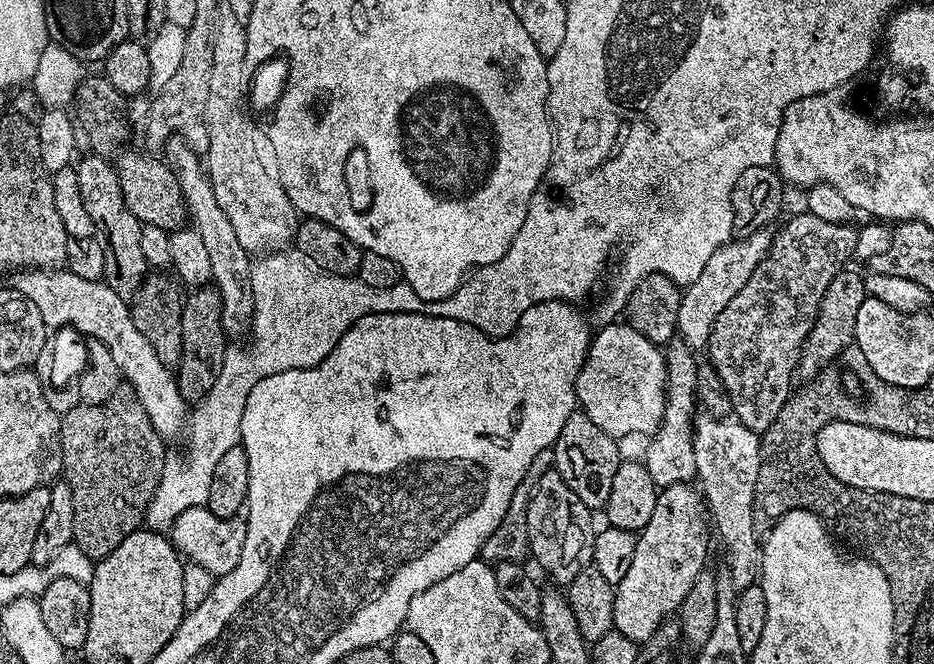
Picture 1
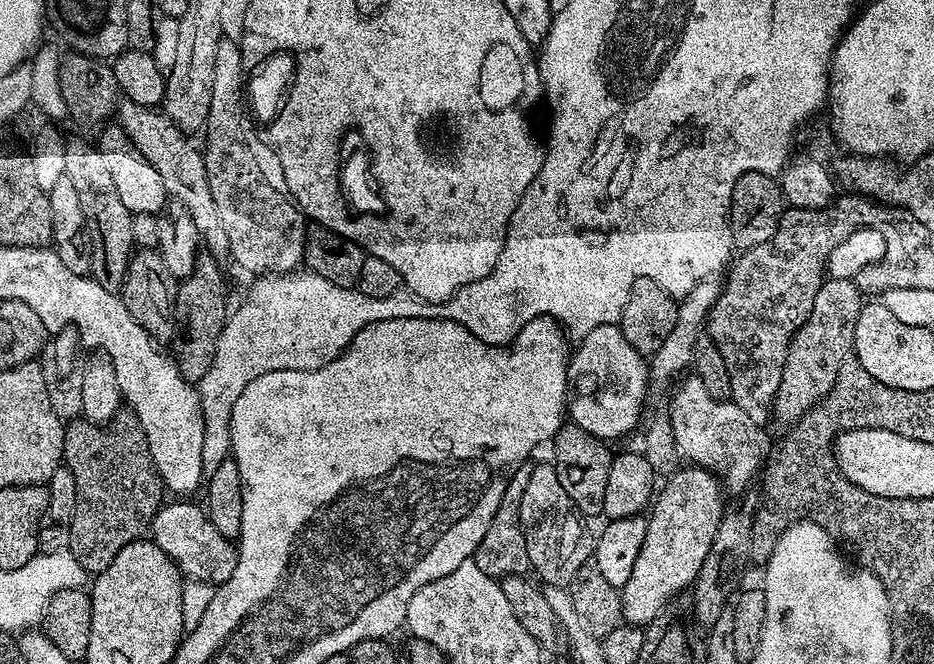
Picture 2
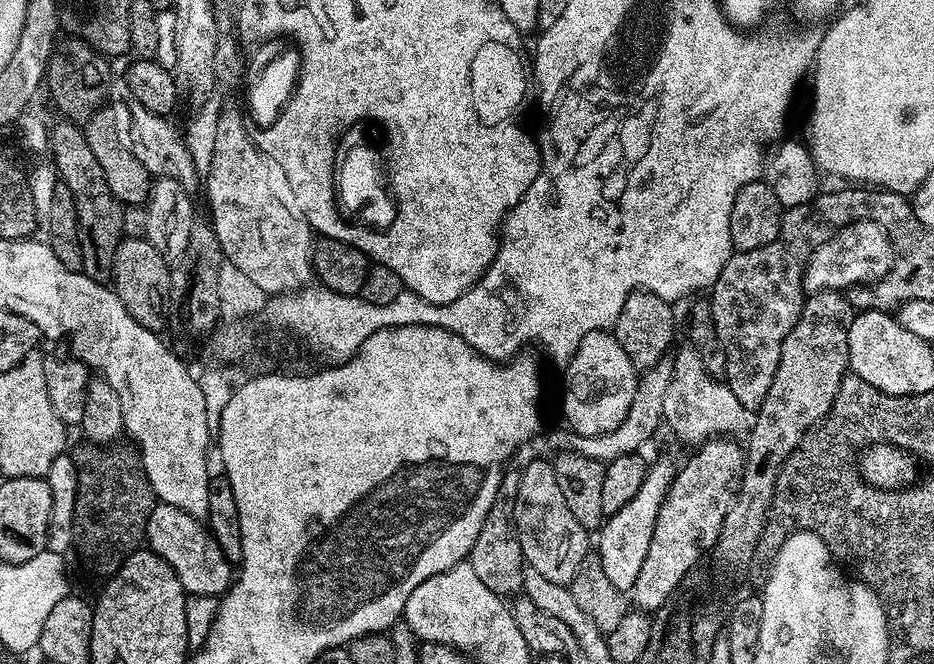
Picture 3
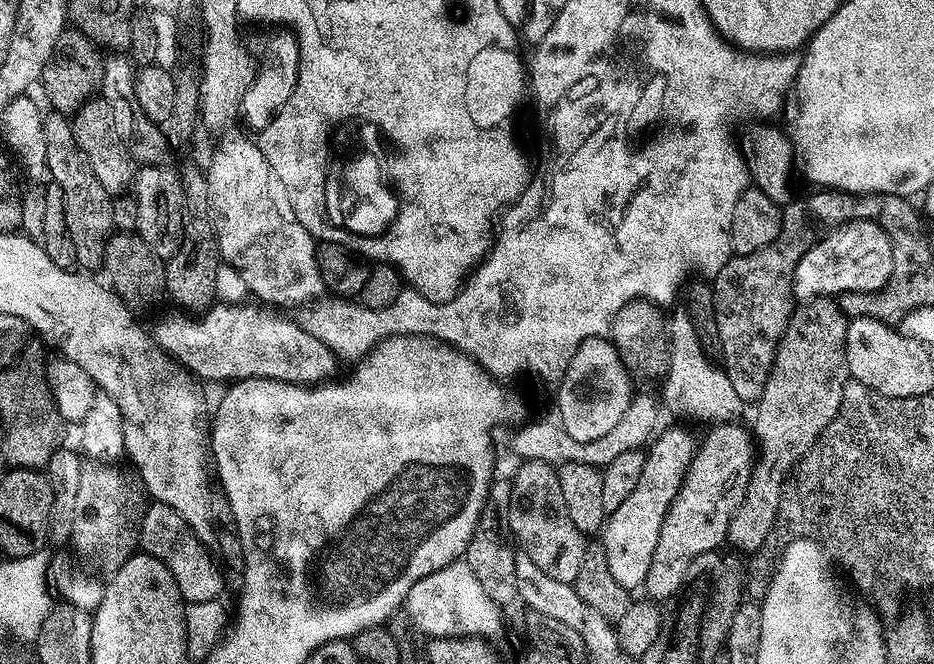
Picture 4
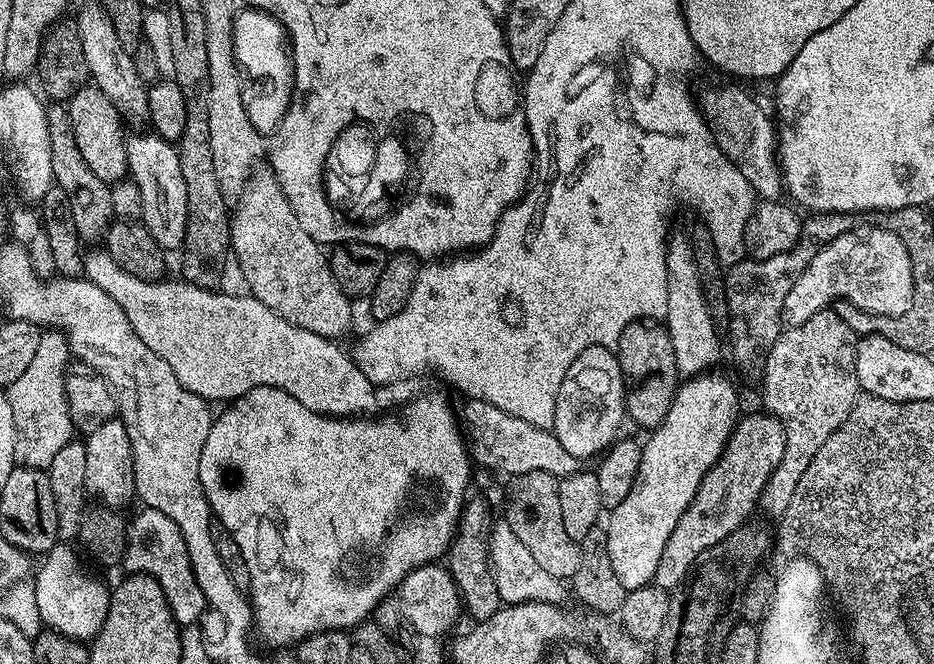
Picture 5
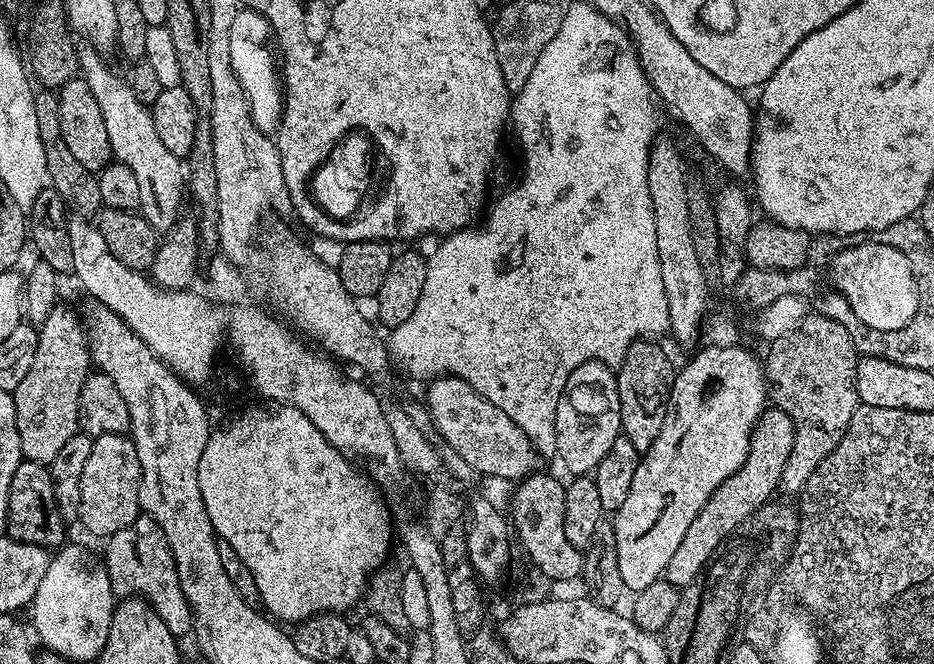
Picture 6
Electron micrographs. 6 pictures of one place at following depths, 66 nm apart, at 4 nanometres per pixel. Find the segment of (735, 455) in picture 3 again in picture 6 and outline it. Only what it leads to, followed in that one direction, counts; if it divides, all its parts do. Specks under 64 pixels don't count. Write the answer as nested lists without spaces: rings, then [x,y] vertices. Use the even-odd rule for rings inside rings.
[[[775,406],[765,407],[756,423],[756,429],[752,431],[752,441],[742,466],[738,466],[738,470],[734,470],[734,474],[726,478],[726,482],[722,482],[722,486],[718,486],[714,494],[710,494],[706,506],[698,510],[698,516],[694,518],[694,522],[690,522],[690,528],[686,530],[686,536],[679,543],[678,550],[671,555],[663,579],[681,590],[695,585],[701,579],[713,555],[740,523],[750,518],[754,510],[769,503],[775,497],[772,495],[777,495],[782,469],[786,467],[786,458],[790,458],[790,449],[793,446],[794,422],[790,422],[790,414]]]

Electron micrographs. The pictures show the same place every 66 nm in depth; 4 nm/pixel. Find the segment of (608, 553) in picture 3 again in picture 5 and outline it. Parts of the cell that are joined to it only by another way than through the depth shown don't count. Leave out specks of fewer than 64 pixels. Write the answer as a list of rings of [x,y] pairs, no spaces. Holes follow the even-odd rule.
[[[716,370],[685,379],[676,389],[676,397],[666,418],[642,444],[642,462],[638,478],[619,506],[607,513],[606,531],[610,563],[625,593],[645,588],[656,579],[662,550],[678,526],[678,518],[690,506],[702,478],[724,453],[732,428],[738,419],[736,388]]]

